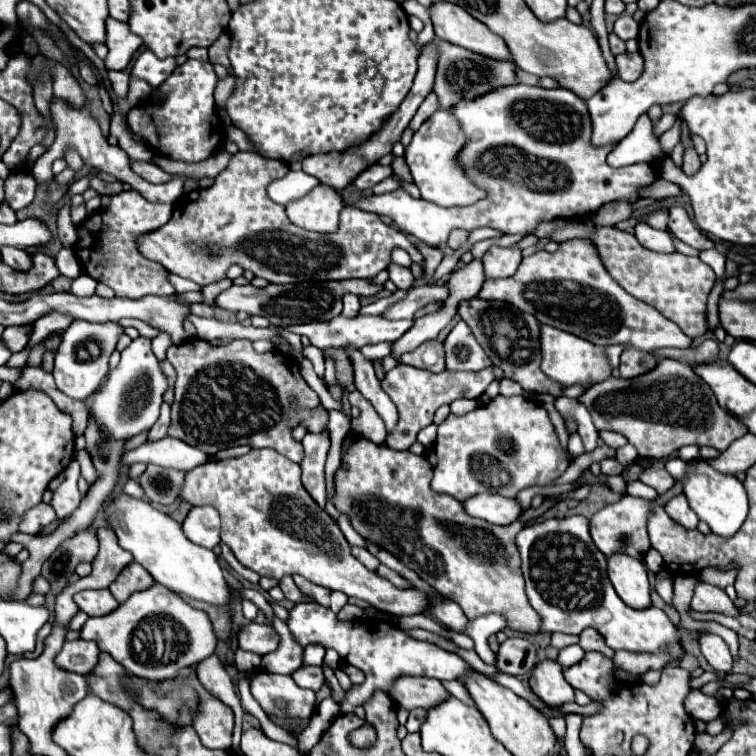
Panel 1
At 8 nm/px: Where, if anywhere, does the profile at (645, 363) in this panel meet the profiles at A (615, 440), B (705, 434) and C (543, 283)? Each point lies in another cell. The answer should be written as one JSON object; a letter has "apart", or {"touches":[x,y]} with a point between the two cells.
{"A":"apart","B":{"touches":[640,374]},"C":{"touches":[640,349]}}

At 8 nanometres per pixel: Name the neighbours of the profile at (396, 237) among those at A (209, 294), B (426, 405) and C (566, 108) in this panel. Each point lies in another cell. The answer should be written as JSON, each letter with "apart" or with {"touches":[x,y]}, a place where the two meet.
{"A":{"touches":[214,282]},"B":"apart","C":{"touches":[364,210]}}

